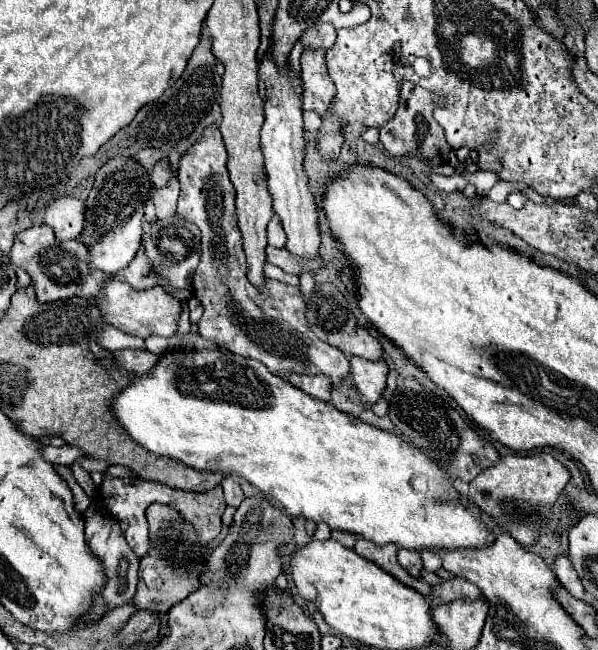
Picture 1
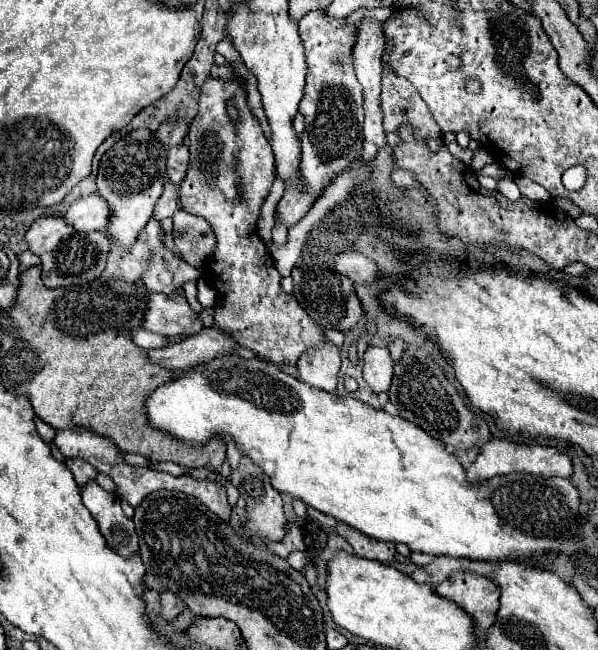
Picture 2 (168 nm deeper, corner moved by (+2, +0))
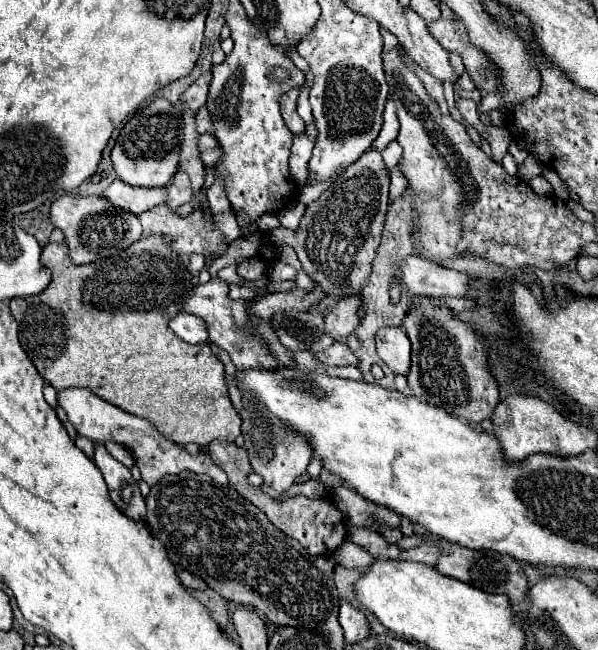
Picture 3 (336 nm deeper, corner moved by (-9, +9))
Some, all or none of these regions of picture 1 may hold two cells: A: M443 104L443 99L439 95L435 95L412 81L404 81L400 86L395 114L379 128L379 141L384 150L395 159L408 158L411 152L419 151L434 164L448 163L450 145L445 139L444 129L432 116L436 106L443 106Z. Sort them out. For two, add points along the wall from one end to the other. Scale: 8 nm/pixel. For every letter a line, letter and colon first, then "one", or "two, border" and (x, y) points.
A: one

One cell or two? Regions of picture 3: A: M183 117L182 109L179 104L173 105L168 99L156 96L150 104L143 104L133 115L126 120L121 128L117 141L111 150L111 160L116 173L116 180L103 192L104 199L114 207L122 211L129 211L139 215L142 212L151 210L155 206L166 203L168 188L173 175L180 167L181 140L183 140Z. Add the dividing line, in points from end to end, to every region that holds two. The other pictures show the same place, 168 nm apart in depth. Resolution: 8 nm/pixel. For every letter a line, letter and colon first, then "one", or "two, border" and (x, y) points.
A: two, border (116, 177), (136, 186), (154, 187), (169, 184)

